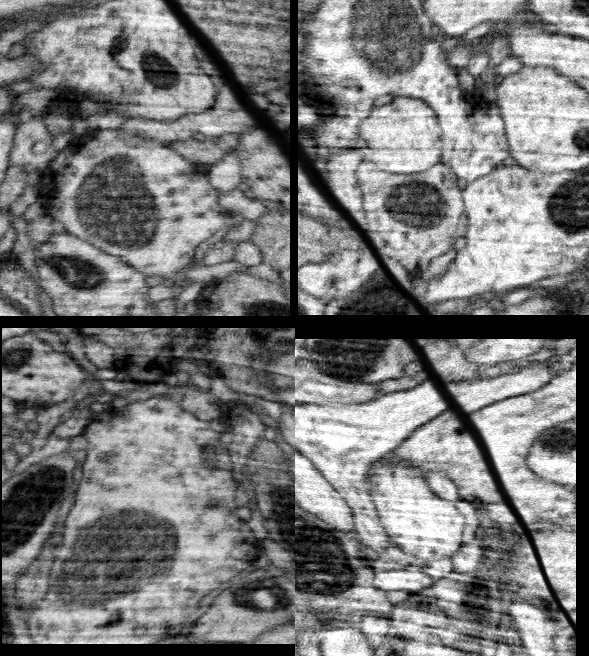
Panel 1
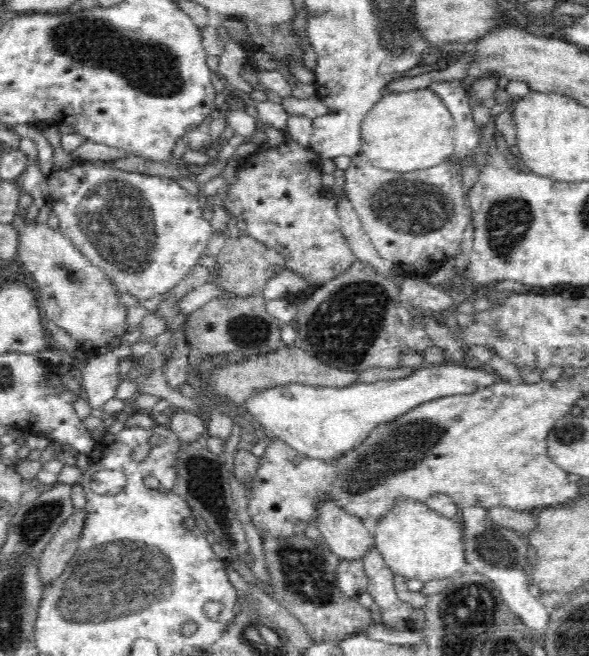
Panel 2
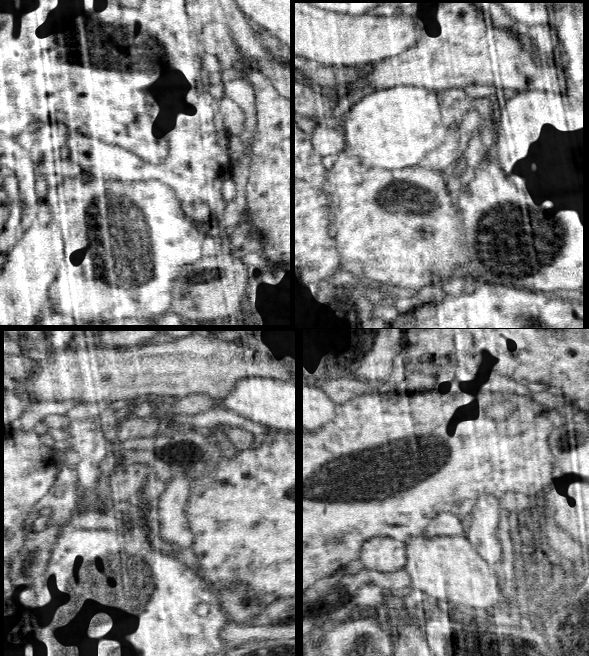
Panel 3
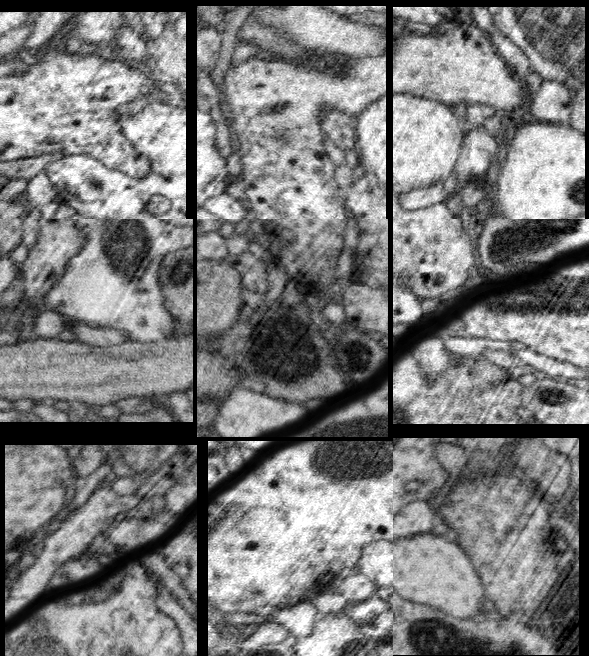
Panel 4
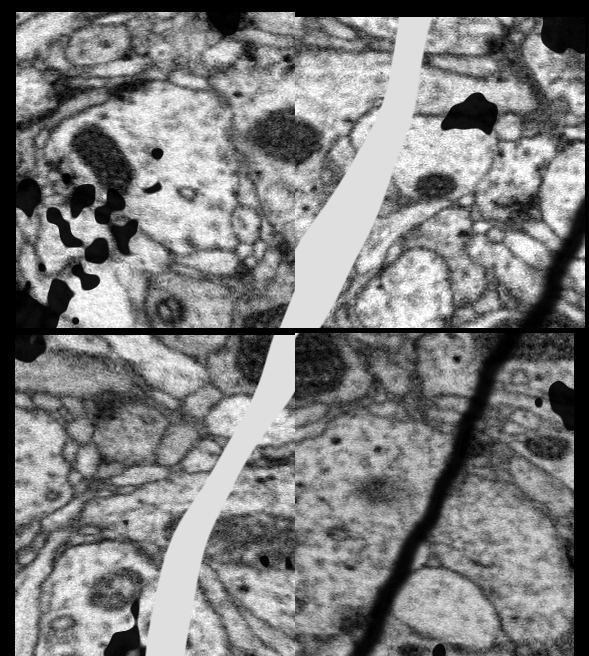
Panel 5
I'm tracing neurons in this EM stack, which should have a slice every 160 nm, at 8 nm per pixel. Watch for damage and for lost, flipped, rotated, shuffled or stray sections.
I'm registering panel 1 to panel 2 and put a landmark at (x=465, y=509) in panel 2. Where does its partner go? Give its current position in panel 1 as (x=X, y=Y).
(x=473, y=506)

